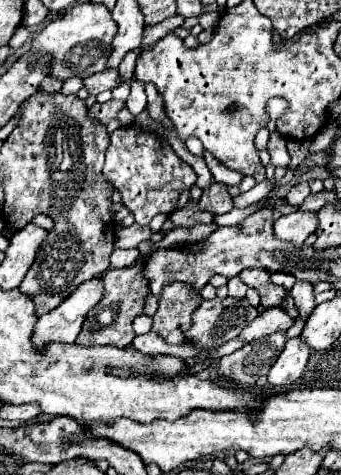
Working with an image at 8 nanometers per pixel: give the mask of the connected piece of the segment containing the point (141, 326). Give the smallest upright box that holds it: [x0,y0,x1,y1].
[134,313,152,335]

